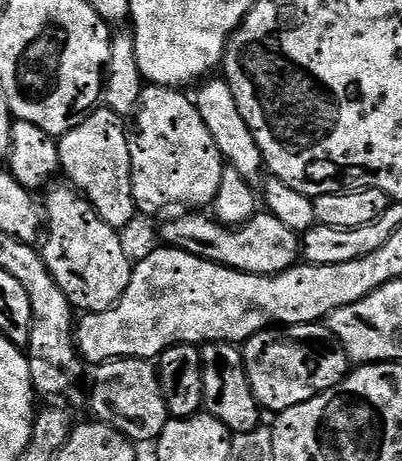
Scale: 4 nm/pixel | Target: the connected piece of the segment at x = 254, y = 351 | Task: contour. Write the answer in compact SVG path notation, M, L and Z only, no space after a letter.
M322 322L262 330L246 339L241 351L248 372L248 380L252 384L252 392L259 406L266 412L270 410L281 412L296 404L304 404L312 400L317 394L322 394L328 388L340 384L352 369L352 359L346 354L340 340L331 332L329 325Z

